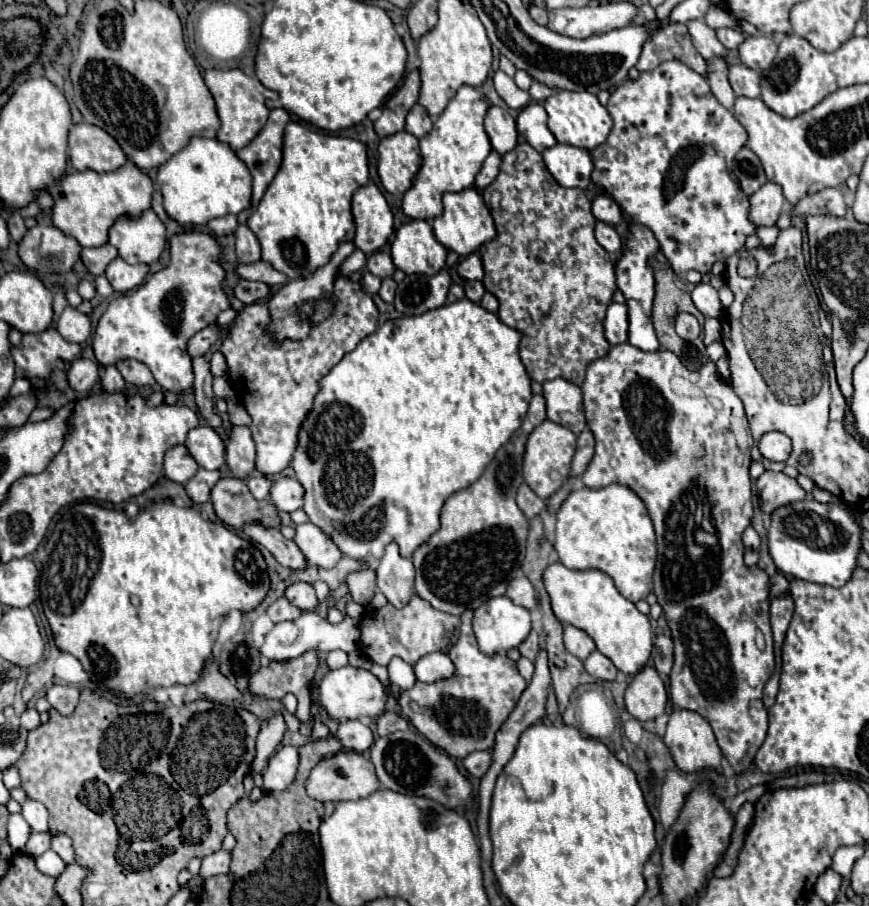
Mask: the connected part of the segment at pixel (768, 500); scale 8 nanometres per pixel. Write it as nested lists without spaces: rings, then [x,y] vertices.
[[[767,470],[757,478],[755,486],[761,500],[761,512],[765,514],[773,514],[779,506],[787,506],[807,498],[807,492],[797,484],[797,480],[785,476],[783,472]]]

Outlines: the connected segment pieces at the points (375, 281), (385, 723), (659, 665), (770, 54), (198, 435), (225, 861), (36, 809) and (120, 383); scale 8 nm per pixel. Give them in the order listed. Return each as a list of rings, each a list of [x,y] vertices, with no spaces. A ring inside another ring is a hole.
[[[365,272],[363,276],[363,288],[369,292],[369,294],[377,294],[379,288],[381,288],[381,278],[371,274],[371,272]]]
[[[383,712],[377,718],[377,734],[379,736],[387,736],[391,732],[407,730],[407,728],[409,728],[409,722],[405,718],[401,718],[399,714],[395,714],[395,712]]]
[[[659,634],[655,638],[655,650],[653,650],[653,664],[659,674],[669,674],[673,666],[673,640],[669,636]]]
[[[765,34],[747,36],[745,42],[739,46],[741,62],[753,70],[769,68],[775,54],[777,54],[777,42]]]
[[[209,426],[193,428],[185,440],[185,446],[195,462],[205,470],[219,470],[225,462],[225,444]]]
[[[213,852],[211,856],[205,856],[203,858],[203,864],[201,864],[201,872],[199,876],[203,880],[211,878],[211,876],[219,876],[219,874],[227,874],[229,872],[229,864],[231,864],[231,852]]]
[[[27,800],[23,804],[21,814],[25,816],[25,820],[31,826],[31,832],[47,832],[47,808],[43,808],[43,804],[35,802],[35,800]]]
[[[107,366],[107,370],[101,376],[101,386],[107,392],[125,392],[125,380],[115,366]]]

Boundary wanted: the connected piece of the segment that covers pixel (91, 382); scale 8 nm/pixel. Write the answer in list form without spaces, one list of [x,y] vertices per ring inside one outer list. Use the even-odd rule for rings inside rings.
[[[77,358],[71,364],[67,378],[69,378],[69,386],[73,390],[77,390],[81,394],[89,394],[91,390],[95,390],[97,382],[99,382],[99,366],[93,360]]]

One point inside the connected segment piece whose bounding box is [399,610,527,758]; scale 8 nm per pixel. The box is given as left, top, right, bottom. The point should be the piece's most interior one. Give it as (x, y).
(476, 700)

